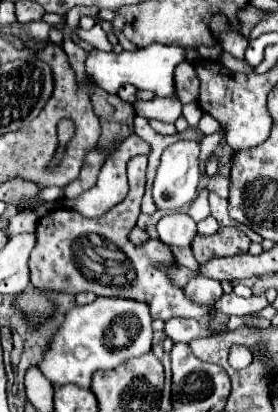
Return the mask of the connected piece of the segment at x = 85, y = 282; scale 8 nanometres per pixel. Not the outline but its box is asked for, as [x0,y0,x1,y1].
[29,157,208,321]

